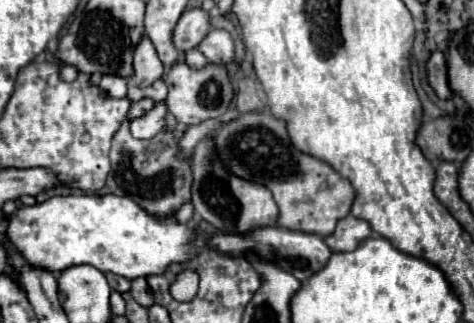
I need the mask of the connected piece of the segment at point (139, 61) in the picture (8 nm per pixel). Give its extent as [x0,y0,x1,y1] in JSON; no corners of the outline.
[133,36,163,88]

